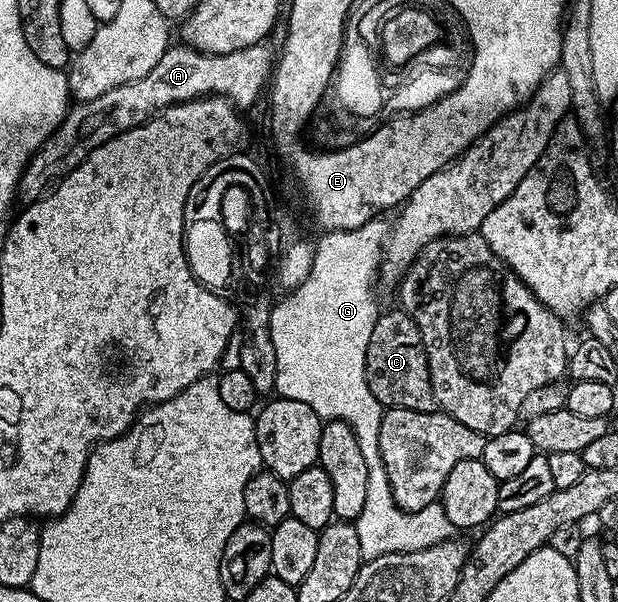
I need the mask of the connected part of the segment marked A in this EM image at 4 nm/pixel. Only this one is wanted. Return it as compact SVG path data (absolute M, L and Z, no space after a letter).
M262 43L219 55L185 45L171 45L145 77L128 81L128 85L116 85L116 89L108 89L108 93L100 93L100 97L67 110L62 124L50 134L46 146L34 154L26 167L18 185L21 202L23 199L23 204L35 203L51 184L79 167L93 151L100 149L100 145L128 129L142 126L155 115L161 115L167 107L207 97L228 99L239 109L252 106L261 97L262 90L267 89L275 66L275 52L270 52Z

